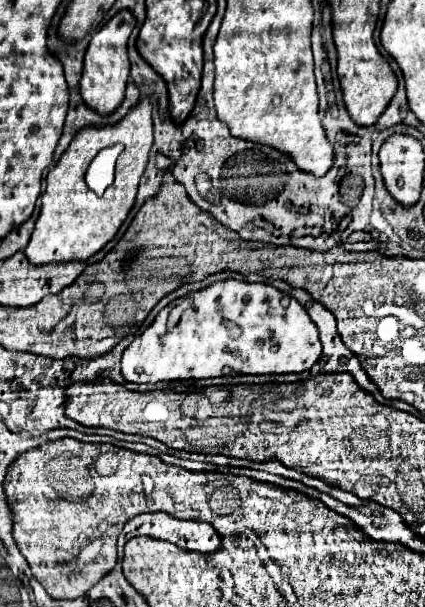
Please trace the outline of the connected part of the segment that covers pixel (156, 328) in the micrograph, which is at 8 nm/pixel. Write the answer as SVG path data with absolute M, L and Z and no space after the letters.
M241 280L215 282L213 286L193 294L193 304L181 314L181 320L171 330L167 328L171 306L163 308L155 322L133 340L123 352L123 376L129 382L165 382L165 380L189 380L189 378L217 378L227 372L233 374L299 374L311 370L321 356L319 332L313 320L307 316L293 296L279 292L269 284L249 284Z

